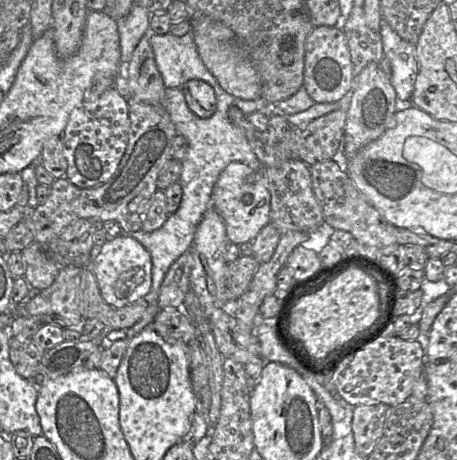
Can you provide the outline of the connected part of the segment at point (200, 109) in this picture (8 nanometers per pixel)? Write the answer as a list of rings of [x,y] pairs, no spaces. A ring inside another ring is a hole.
[[[191,79],[181,87],[190,110],[200,118],[211,117],[217,108],[214,89],[205,81]]]

